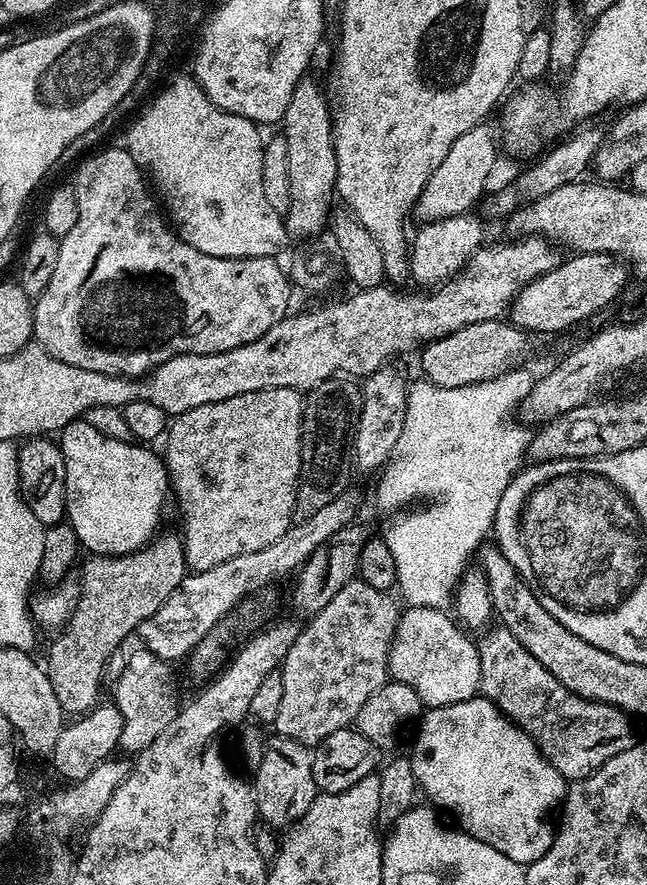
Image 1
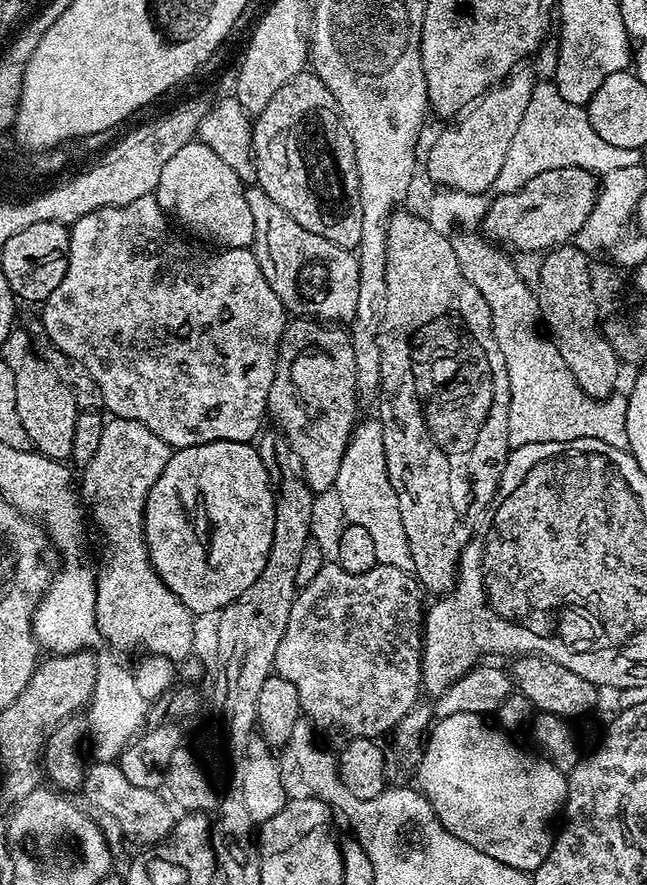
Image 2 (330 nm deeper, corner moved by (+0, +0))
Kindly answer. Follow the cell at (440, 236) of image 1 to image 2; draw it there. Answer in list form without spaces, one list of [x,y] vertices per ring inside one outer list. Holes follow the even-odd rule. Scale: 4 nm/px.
[[[517,67],[494,88],[489,88],[432,144],[428,152],[428,176],[444,190],[461,194],[484,194],[495,185],[502,162],[510,151],[510,141],[518,134],[518,122],[526,114],[530,94],[538,83],[531,67]]]

